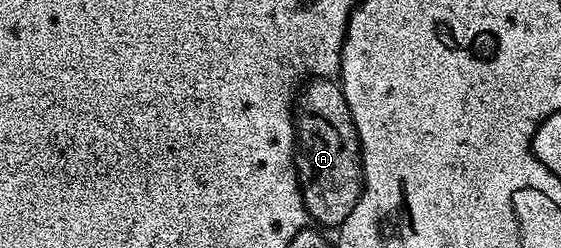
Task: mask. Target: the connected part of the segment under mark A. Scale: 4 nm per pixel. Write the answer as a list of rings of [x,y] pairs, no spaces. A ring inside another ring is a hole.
[[[312,78],[298,92],[295,170],[299,172],[303,207],[316,224],[324,223],[319,224],[324,228],[338,228],[345,217],[353,213],[353,205],[357,205],[357,201],[363,196],[363,158],[359,152],[359,134],[353,125],[343,88],[334,78]]]

